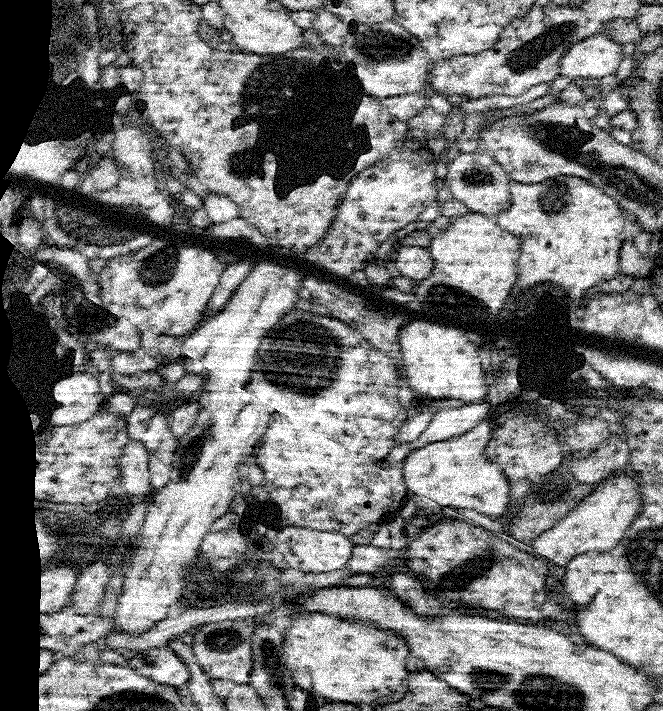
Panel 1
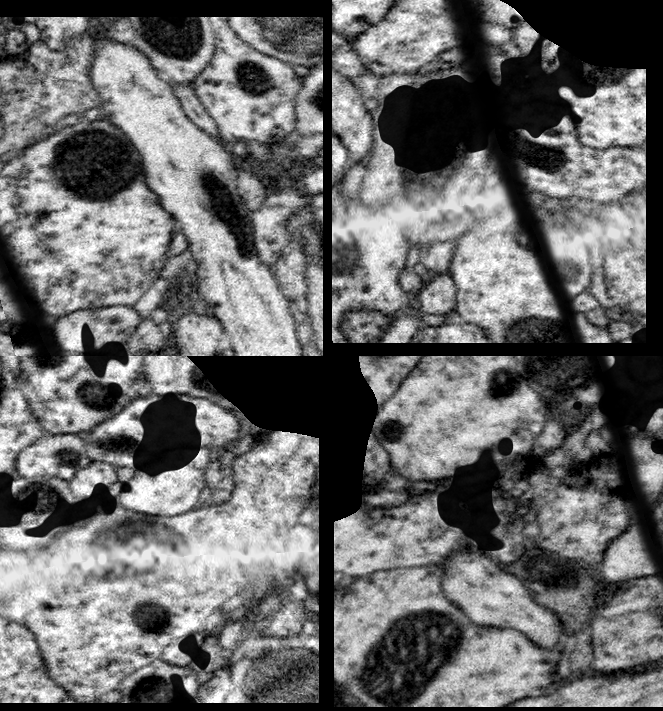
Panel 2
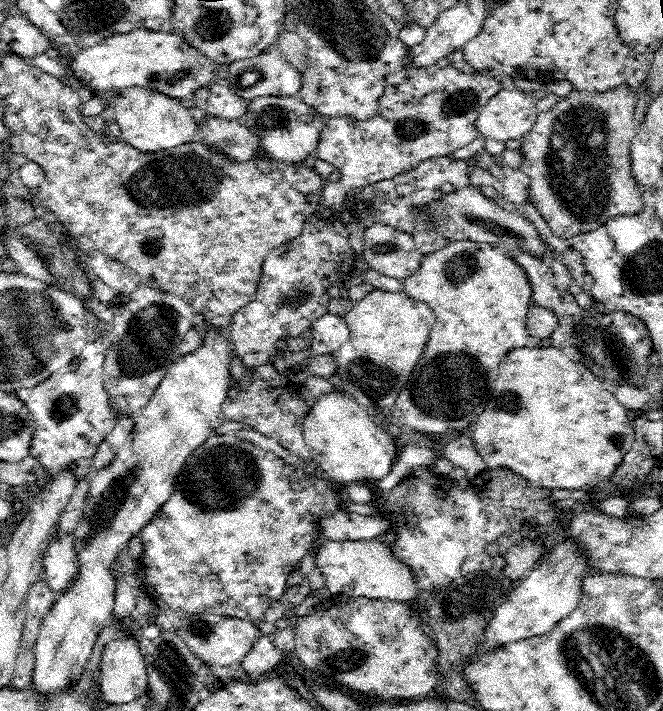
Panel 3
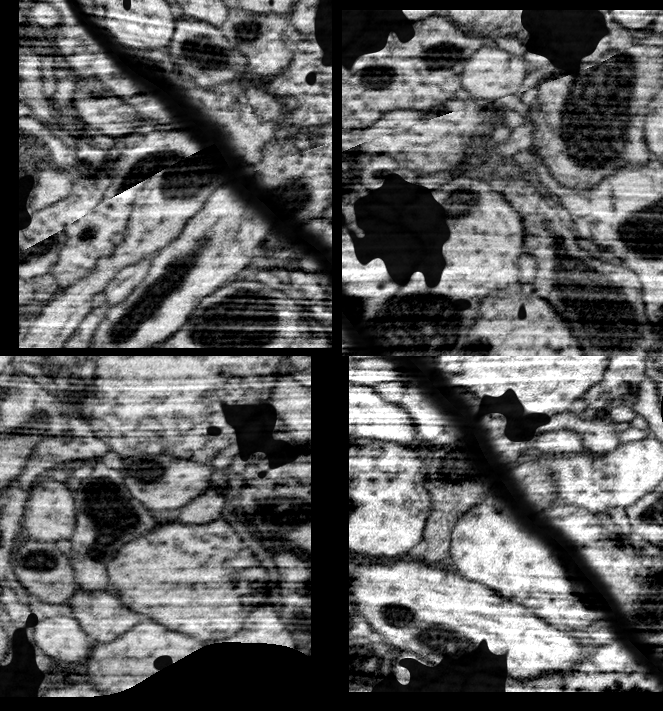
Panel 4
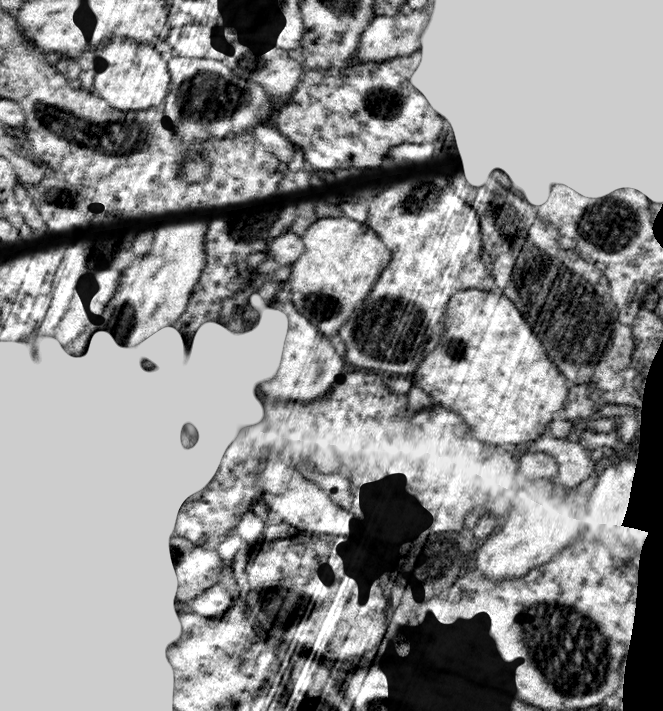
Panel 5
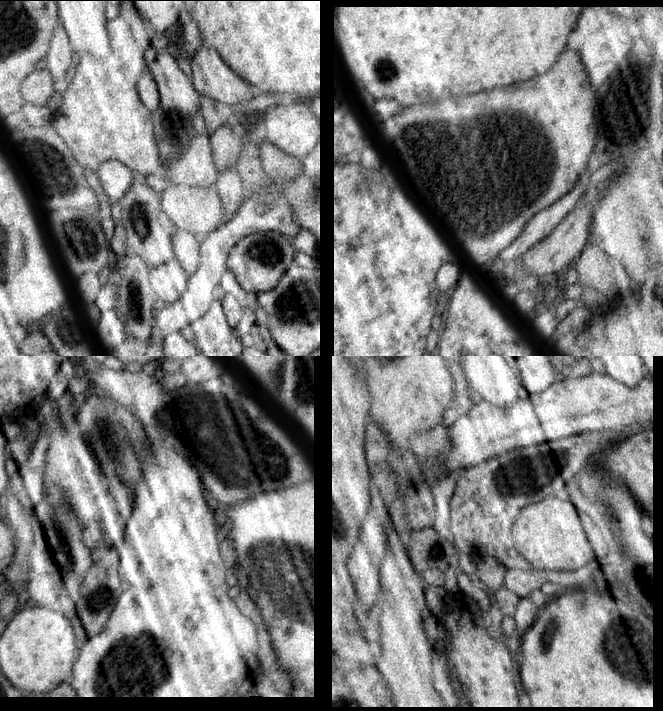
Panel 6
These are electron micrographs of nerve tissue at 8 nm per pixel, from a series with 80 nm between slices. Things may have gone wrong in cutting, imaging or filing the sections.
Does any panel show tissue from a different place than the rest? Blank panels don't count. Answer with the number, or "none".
6

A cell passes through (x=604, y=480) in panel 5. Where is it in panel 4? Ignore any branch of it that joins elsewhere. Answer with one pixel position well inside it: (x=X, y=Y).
(x=619, y=478)

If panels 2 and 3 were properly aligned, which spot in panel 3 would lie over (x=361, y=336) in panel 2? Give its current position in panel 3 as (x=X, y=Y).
(x=624, y=352)

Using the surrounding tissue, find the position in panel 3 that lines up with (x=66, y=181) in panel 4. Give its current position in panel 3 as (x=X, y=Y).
(x=75, y=336)

